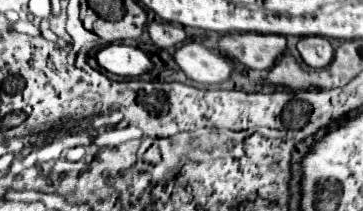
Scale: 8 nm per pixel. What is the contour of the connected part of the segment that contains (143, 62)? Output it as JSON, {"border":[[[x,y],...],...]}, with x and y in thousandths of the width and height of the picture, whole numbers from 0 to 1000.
{"border":[[[298,209],[275,227],[264,246],[264,294],[292,341],[347,360],[347,370],[397,360],[424,322],[413,275],[386,227],[347,218],[347,209]]]}

